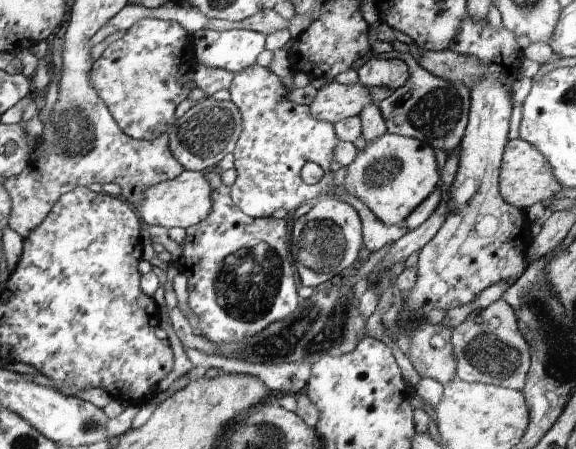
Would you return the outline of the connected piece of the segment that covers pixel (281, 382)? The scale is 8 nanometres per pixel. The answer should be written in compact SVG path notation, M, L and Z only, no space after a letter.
M286 362L283 364L253 364L251 376L263 379L267 389L291 393L291 396L303 392L310 377L311 365L306 362Z

